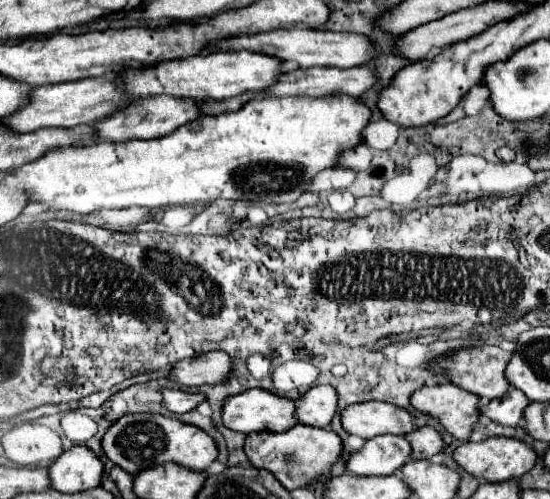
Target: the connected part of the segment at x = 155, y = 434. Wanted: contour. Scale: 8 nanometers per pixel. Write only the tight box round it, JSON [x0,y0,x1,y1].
[102,413,218,475]

